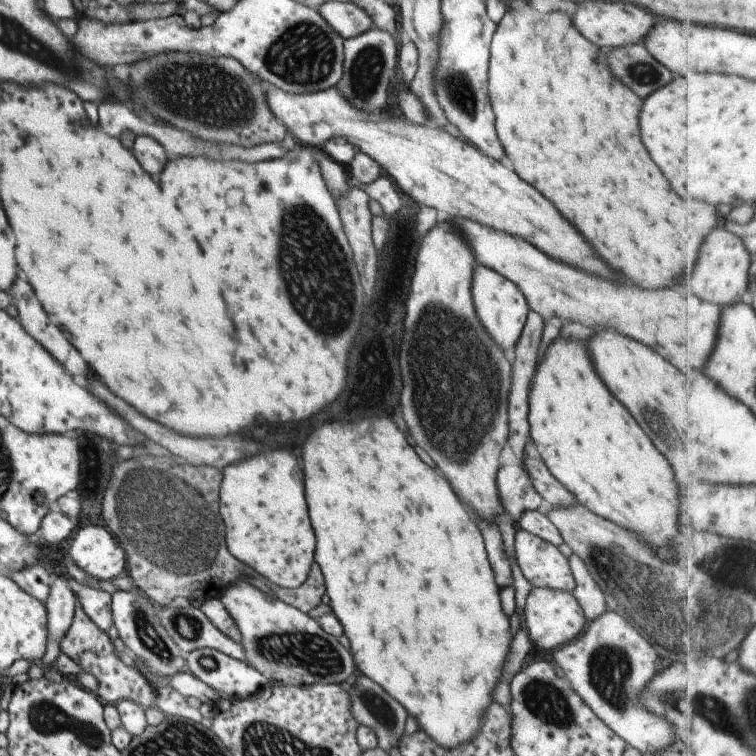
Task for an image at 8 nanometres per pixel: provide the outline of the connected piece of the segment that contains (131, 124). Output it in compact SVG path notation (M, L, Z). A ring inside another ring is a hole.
M104 102L98 106L98 124L104 132L108 132L110 136L118 138L122 132L126 130L134 130L134 128L140 128L142 134L148 134L148 128L150 124L140 120L134 112L130 112L124 104L120 102Z

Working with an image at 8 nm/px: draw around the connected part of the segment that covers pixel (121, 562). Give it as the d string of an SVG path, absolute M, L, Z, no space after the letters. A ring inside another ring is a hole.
M84 526L72 538L68 555L74 564L98 580L112 580L126 566L123 547L102 526Z

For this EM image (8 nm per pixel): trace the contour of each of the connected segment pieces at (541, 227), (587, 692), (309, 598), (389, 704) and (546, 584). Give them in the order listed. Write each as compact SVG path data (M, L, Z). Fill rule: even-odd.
M264 86L266 102L272 114L284 122L289 133L298 143L322 148L330 138L348 138L356 151L364 152L384 168L388 176L406 192L416 204L436 208L443 217L458 217L478 222L492 230L518 236L532 242L544 254L562 260L570 266L608 276L616 280L612 272L606 270L604 262L592 254L588 244L576 234L570 222L560 218L558 210L532 186L520 180L504 164L480 152L468 142L455 138L436 126L418 126L409 121L395 120L381 113L368 114L352 106L344 94L336 87L320 92L292 94Z
M607 610L598 618L589 621L586 629L577 639L555 650L552 653L552 658L554 665L564 671L564 676L572 686L572 690L586 702L588 708L610 730L613 730L627 744L634 746L642 754L662 752L662 750L668 750L674 744L674 726L666 718L656 716L654 712L646 710L646 706L640 704L644 688L650 684L650 680L656 676L656 672L660 668L658 660L656 660L658 654L656 654L655 647L648 642L648 639L644 638L625 617L616 614L614 611Z
M316 562L312 564L312 572L306 578L306 582L298 588L288 589L286 587L276 588L276 585L272 585L272 592L274 596L278 596L278 600L286 602L294 606L294 608L307 613L308 610L316 608L318 604L322 604L322 598L324 598L324 578L322 578L322 572L320 568L316 566Z
M357 676L354 686L348 690L352 702L352 716L360 725L366 725L378 736L378 746L388 752L398 745L404 736L406 710L390 698L376 682Z
M519 527L516 531L514 552L526 580L533 587L573 592L576 582L569 559L559 547Z

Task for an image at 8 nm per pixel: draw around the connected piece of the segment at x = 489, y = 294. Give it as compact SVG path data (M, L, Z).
M476 263L474 274L472 274L472 302L474 302L476 316L478 316L480 324L484 326L484 330L490 334L490 338L502 350L512 348L522 334L529 312L528 302L526 302L524 294L520 292L520 288L514 282L510 282L508 278L504 278L500 272Z

